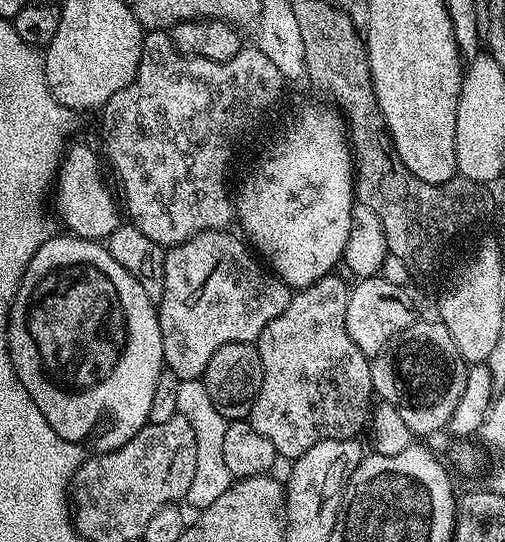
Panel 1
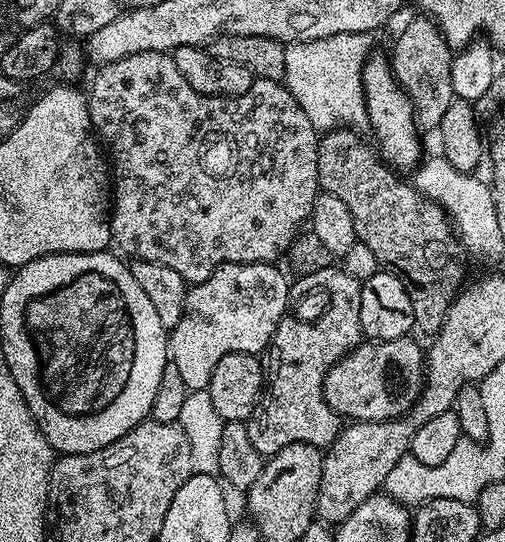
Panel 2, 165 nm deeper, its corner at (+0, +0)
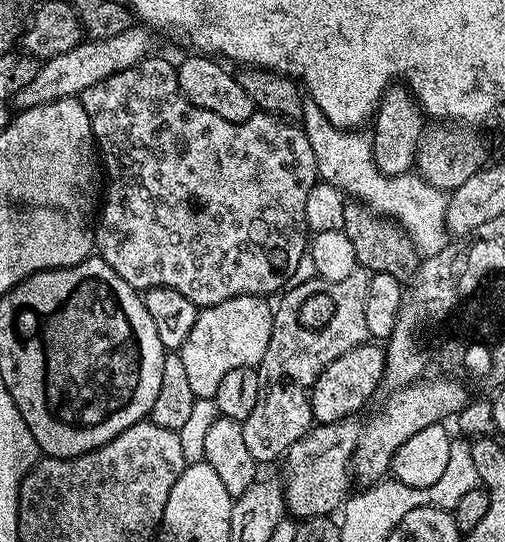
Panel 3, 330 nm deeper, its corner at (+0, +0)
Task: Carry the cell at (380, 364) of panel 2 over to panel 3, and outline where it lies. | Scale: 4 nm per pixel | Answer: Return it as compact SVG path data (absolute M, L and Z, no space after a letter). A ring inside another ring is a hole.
M365 342L354 350L346 350L346 354L342 354L342 358L334 358L334 362L330 362L330 366L326 366L326 370L322 370L322 374L312 387L313 421L316 424L337 424L339 420L347 420L360 414L356 412L362 411L367 406L368 399L379 390L380 383L385 383L384 354L385 349L379 343Z

